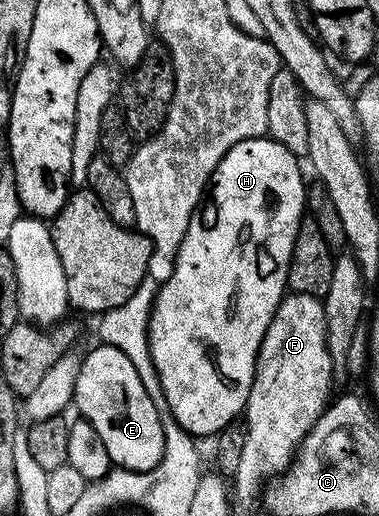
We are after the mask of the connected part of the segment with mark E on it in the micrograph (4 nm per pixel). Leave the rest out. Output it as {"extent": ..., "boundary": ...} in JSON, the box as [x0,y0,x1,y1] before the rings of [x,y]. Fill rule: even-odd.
{"extent":[73,345,165,471],"boundary":[[[98,345],[91,352],[86,352],[83,355],[83,364],[81,369],[77,373],[77,385],[75,386],[75,398],[73,400],[74,410],[79,410],[78,414],[84,419],[88,419],[93,425],[93,429],[97,429],[97,437],[101,437],[101,441],[105,444],[105,449],[109,453],[112,464],[116,468],[124,471],[152,471],[161,461],[163,456],[163,450],[165,449],[165,433],[162,431],[162,416],[159,415],[157,407],[154,401],[149,397],[148,390],[142,385],[141,379],[137,375],[137,371],[133,367],[133,362],[129,361],[128,357],[125,357],[125,353],[119,348],[108,345]]]}

